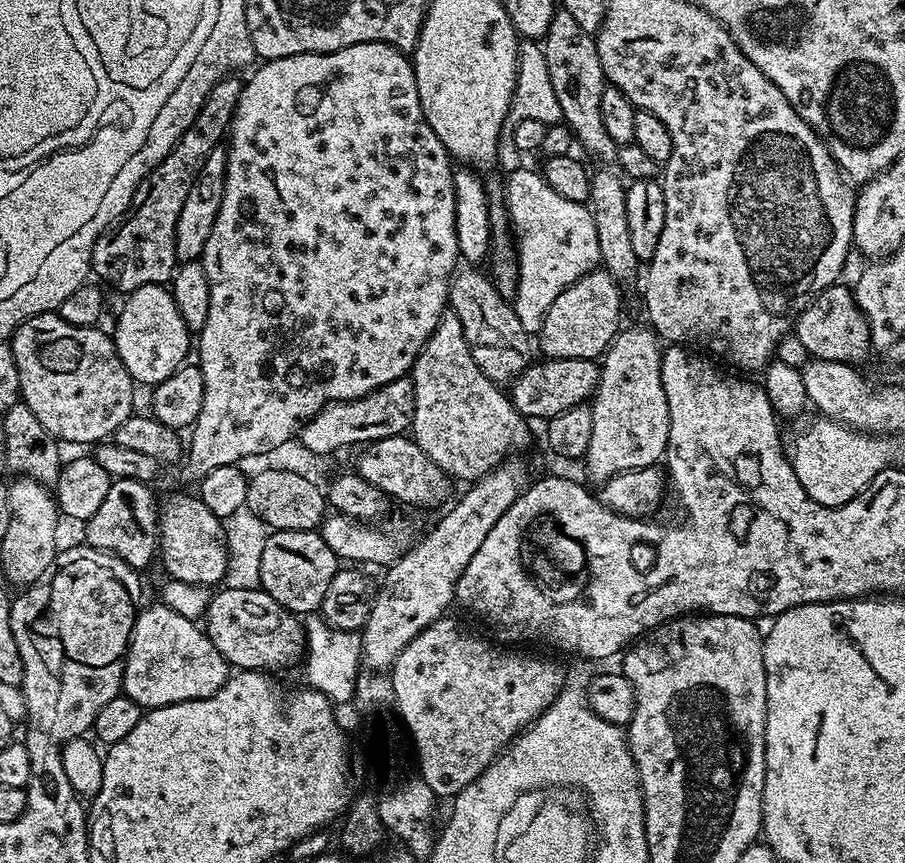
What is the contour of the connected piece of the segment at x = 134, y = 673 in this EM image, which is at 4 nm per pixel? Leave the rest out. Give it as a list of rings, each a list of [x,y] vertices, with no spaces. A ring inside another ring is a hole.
[[[156,602],[149,608],[141,607],[136,613],[136,621],[132,627],[132,640],[128,644],[128,654],[124,657],[123,695],[134,698],[141,708],[161,708],[178,702],[190,702],[198,698],[210,698],[230,675],[230,665],[222,654],[218,654],[218,646],[210,642],[207,632],[197,621],[184,618],[175,613],[163,602]]]

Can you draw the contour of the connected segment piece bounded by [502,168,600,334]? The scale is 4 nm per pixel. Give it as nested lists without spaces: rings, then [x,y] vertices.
[[[532,168],[514,169],[504,184],[502,203],[508,210],[511,227],[520,234],[514,307],[522,330],[536,334],[554,298],[587,272],[597,271],[600,264],[598,230],[594,230],[591,207],[562,198],[537,169],[536,172]]]

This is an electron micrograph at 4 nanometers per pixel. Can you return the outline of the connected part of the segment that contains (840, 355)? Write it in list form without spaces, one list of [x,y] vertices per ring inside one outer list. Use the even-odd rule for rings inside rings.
[[[840,282],[833,284],[804,307],[794,321],[794,335],[806,346],[809,357],[856,366],[873,351],[872,335],[863,310],[856,304],[853,289],[842,285]]]

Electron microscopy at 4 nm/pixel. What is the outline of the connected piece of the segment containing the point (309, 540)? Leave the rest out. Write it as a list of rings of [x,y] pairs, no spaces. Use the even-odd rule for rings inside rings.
[[[273,531],[265,538],[261,556],[260,588],[288,612],[319,613],[327,587],[338,569],[338,558],[319,531]]]

